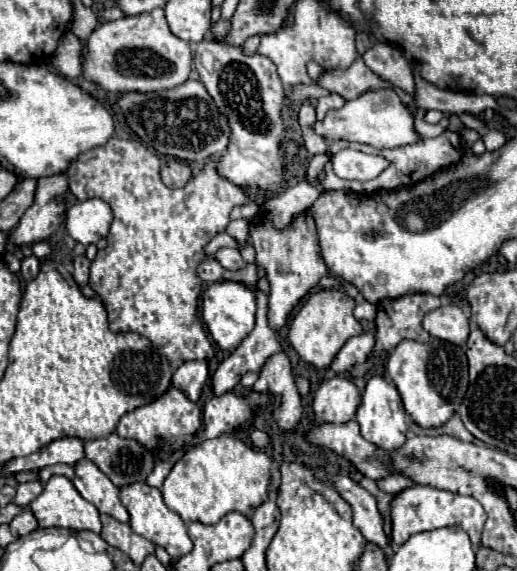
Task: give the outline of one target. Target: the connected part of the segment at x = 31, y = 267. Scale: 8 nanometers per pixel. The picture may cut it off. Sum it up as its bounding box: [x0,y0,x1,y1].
[20,254,40,282]

